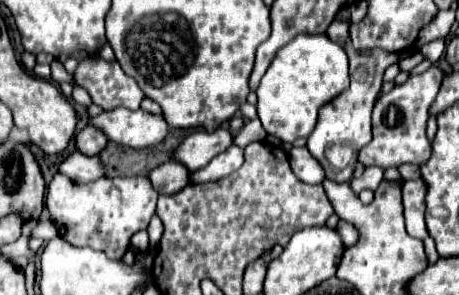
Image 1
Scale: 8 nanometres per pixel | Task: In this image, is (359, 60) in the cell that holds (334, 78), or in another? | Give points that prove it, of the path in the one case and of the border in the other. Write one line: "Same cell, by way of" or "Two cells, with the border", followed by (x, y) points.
Two cells, with the border (307, 138), (316, 128), (319, 110), (325, 104), (333, 101), (334, 97), (346, 91), (350, 86), (349, 57), (342, 43)

